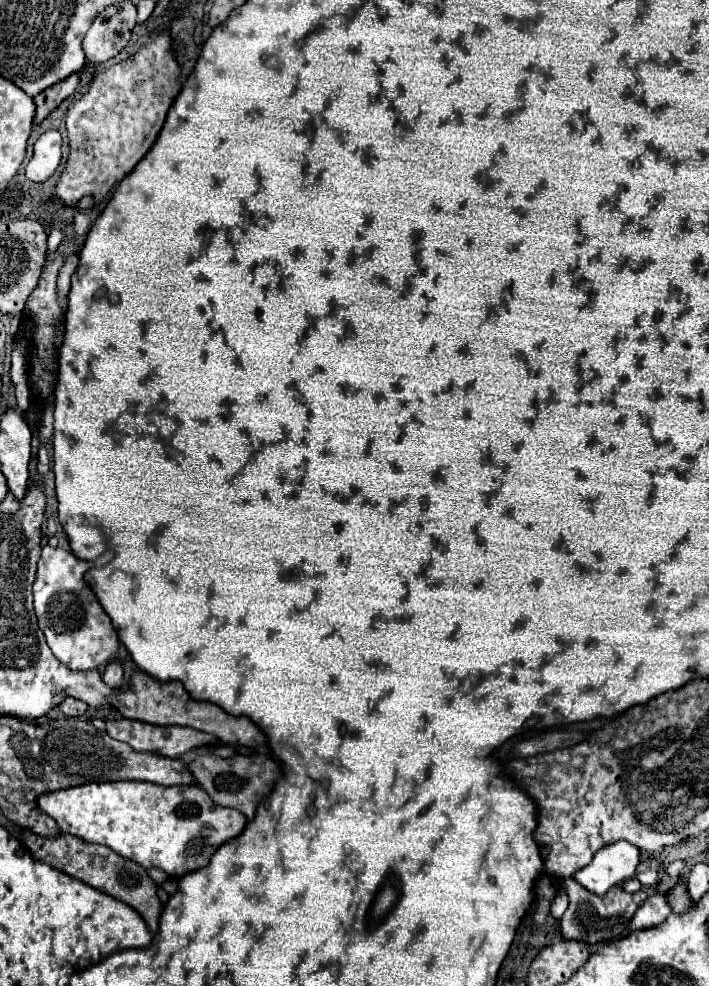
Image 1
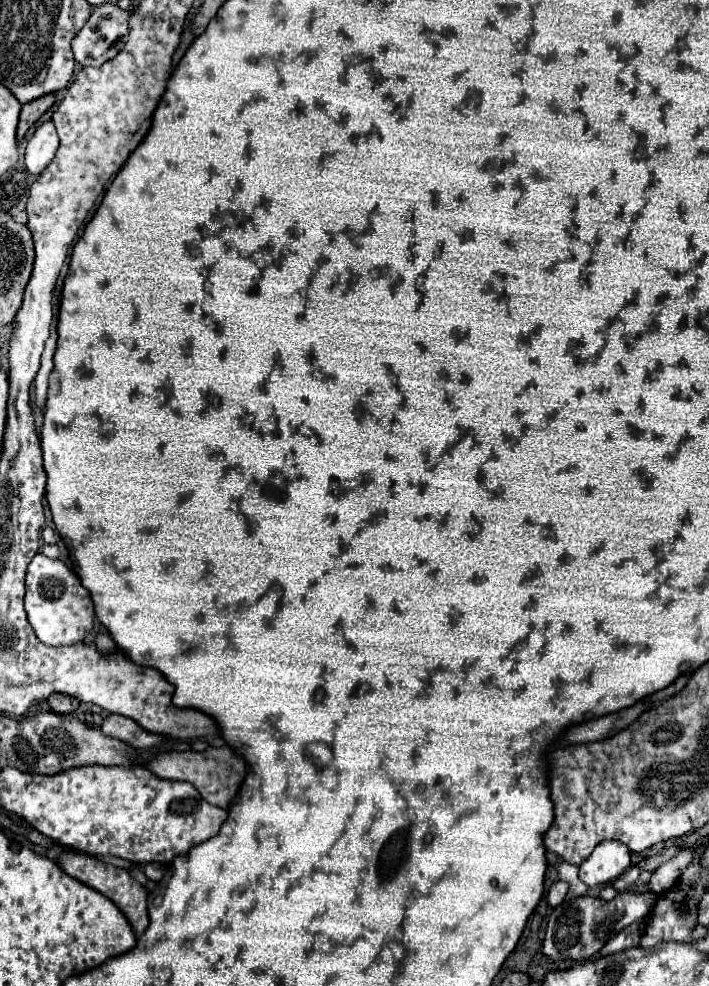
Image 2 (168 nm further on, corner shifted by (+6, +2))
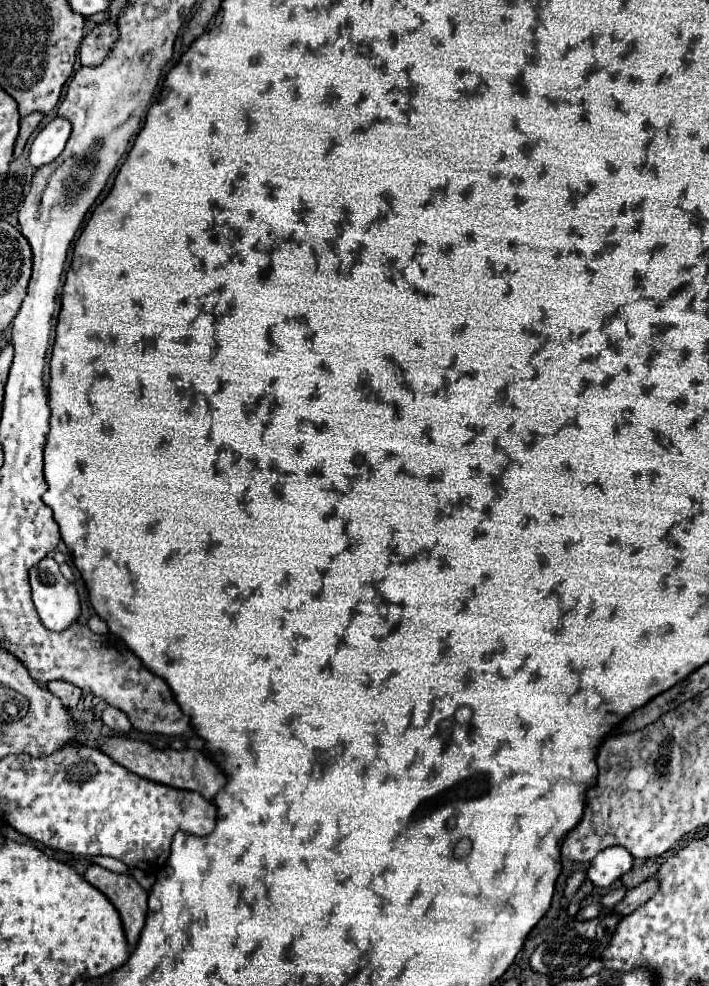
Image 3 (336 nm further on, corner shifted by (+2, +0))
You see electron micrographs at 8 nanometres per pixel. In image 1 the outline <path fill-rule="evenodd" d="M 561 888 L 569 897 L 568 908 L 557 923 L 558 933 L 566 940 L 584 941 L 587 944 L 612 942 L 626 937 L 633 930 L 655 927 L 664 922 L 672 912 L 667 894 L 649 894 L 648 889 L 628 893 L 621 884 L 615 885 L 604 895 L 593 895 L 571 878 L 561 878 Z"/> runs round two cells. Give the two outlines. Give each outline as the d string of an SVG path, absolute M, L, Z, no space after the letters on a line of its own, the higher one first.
M561 878L561 888L568 895L569 904L562 920L557 923L558 933L566 940L574 939L587 944L612 942L629 935L632 932L630 922L649 894L646 888L636 893L628 893L622 889L621 884L618 884L604 895L593 895L571 878Z
M657 892L655 895L648 894L646 901L638 907L630 922L631 930L655 927L664 922L671 912L672 908L668 903L667 894L662 894L662 892Z

